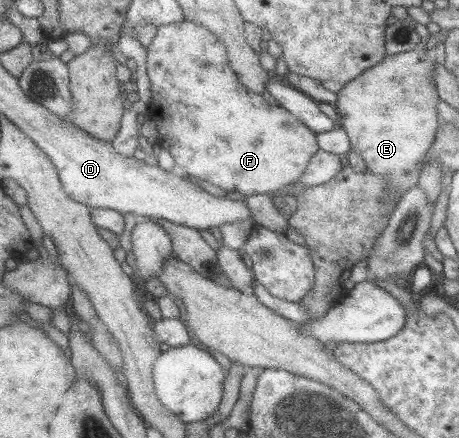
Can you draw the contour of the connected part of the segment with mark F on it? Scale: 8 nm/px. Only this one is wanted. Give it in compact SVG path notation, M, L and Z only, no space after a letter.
M184 19L159 27L147 46L146 70L153 92L147 116L155 124L156 132L160 132L156 137L162 140L162 146L190 177L205 180L226 193L239 192L246 197L276 193L300 180L309 160L318 152L318 134L289 110L281 105L273 107L262 94L248 90L232 70L225 46L198 23Z

